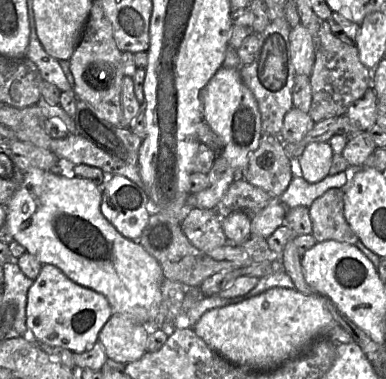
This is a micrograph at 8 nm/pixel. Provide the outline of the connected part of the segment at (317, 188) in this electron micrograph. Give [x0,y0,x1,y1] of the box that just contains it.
[279,172,347,210]

